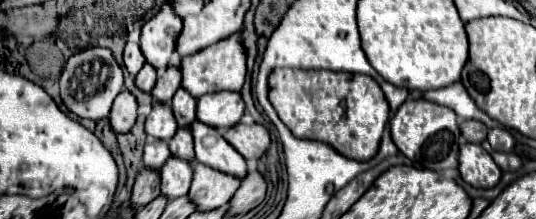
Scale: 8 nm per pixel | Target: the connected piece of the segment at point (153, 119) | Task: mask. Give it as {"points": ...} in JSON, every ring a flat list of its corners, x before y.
{"points":[[154,100,152,102,152,112,146,118,146,134,152,138,164,138,170,140,172,134,176,132,178,124,172,114,172,108,164,102]]}

